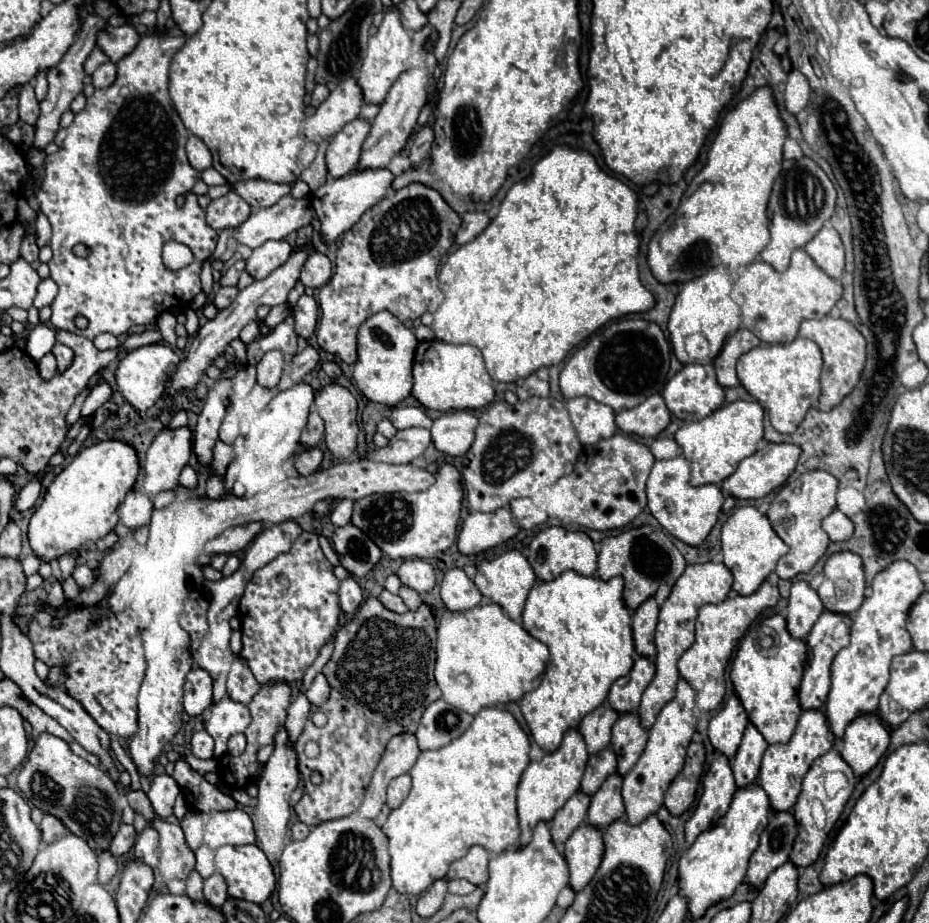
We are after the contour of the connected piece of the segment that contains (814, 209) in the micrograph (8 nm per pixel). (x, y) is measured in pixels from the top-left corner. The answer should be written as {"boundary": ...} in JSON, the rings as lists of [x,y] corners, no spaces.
{"boundary":[[[808,156],[798,160],[784,160],[782,172],[774,182],[772,198],[768,202],[770,218],[770,242],[760,252],[762,260],[774,266],[778,272],[786,270],[790,264],[790,254],[796,248],[806,246],[810,238],[824,226],[836,208],[836,188],[826,176],[826,172]]]}

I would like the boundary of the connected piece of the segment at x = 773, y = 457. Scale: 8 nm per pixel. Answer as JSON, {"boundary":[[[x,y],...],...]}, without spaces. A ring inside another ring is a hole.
{"boundary":[[[762,440],[762,442],[758,444],[758,450],[756,450],[752,456],[744,458],[744,460],[738,464],[736,472],[722,482],[722,488],[728,490],[730,496],[742,498],[742,500],[764,498],[768,492],[772,492],[774,488],[782,486],[782,484],[788,480],[788,476],[790,476],[790,474],[794,472],[794,468],[796,468],[796,462],[798,462],[800,454],[802,454],[802,450],[800,450],[800,446],[796,446],[796,444],[788,444],[788,442],[774,444],[774,442]]]}

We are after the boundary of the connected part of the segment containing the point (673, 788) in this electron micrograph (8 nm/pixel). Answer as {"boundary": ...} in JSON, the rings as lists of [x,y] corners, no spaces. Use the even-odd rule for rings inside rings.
{"boundary":[[[692,742],[688,746],[686,764],[678,772],[678,776],[672,780],[672,784],[666,792],[666,798],[664,798],[664,806],[668,808],[668,812],[672,816],[680,816],[694,802],[702,766],[704,766],[704,746],[698,742]]]}

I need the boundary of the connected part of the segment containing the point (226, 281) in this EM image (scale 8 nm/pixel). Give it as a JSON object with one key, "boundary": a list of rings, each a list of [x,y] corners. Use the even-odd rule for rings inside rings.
{"boundary":[[[238,260],[236,264],[232,264],[228,270],[226,270],[226,274],[222,276],[222,280],[220,280],[220,284],[222,286],[236,286],[238,284],[238,278],[240,278],[240,272],[244,270],[244,260]]]}

